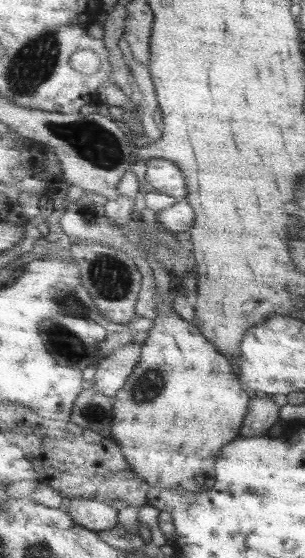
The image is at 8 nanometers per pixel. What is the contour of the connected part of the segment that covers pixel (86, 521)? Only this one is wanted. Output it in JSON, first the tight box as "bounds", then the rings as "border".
{"bounds":[67,499,120,531],"border":[[[73,499],[67,511],[77,523],[91,531],[107,531],[120,524],[120,510],[95,499]]]}

